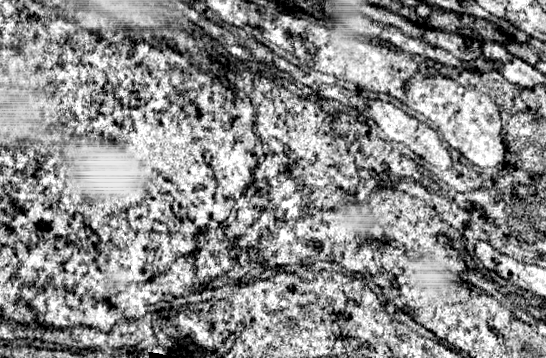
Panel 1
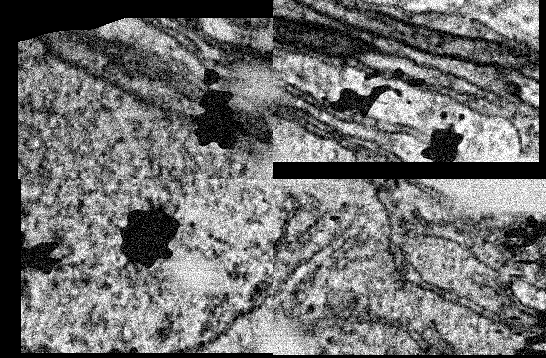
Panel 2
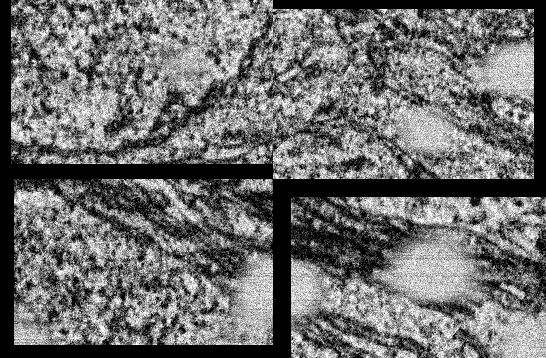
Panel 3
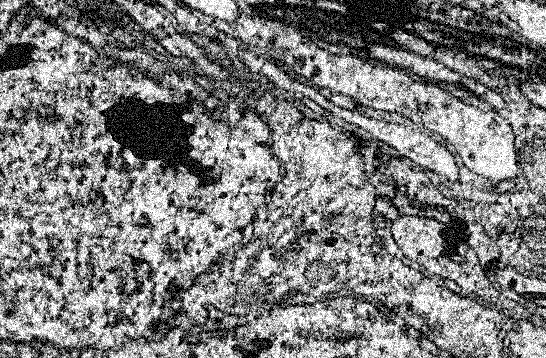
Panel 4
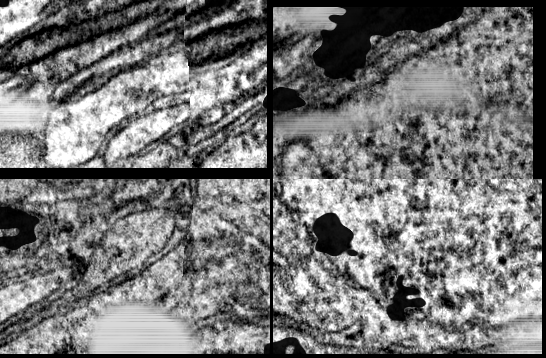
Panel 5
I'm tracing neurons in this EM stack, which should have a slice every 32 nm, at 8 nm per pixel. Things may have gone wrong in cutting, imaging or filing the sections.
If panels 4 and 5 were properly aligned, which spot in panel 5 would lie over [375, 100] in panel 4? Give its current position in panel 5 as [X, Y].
[182, 83]

